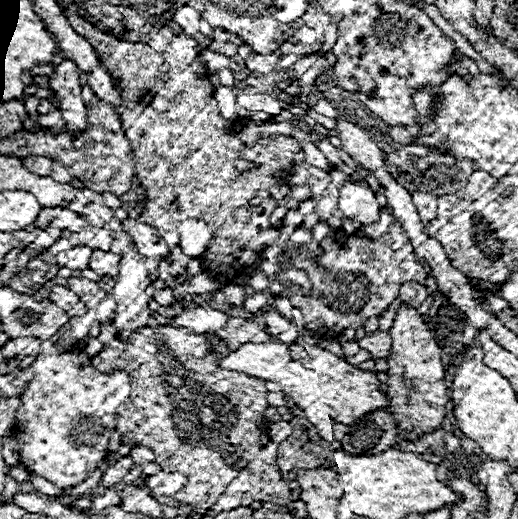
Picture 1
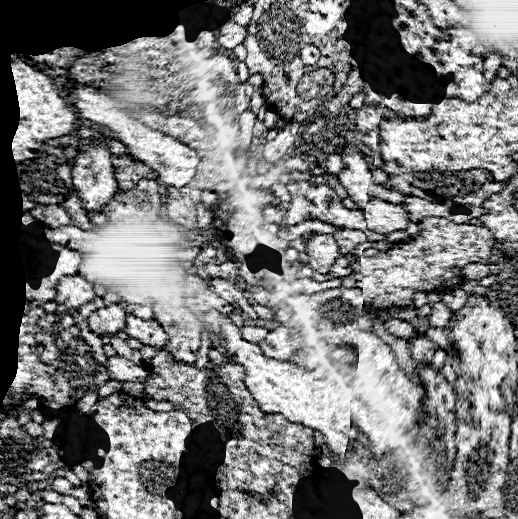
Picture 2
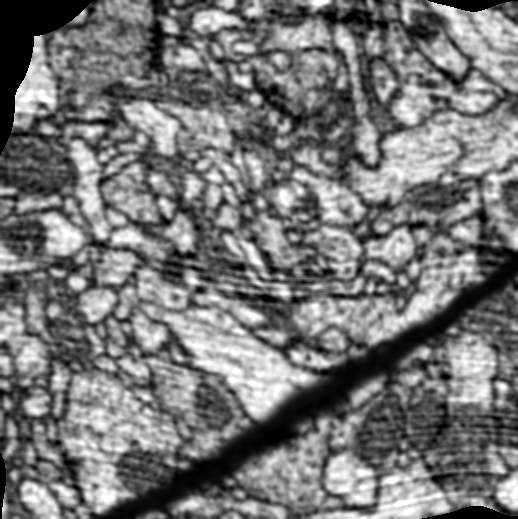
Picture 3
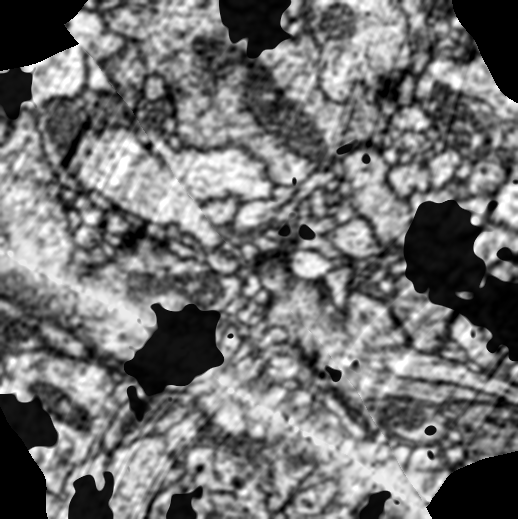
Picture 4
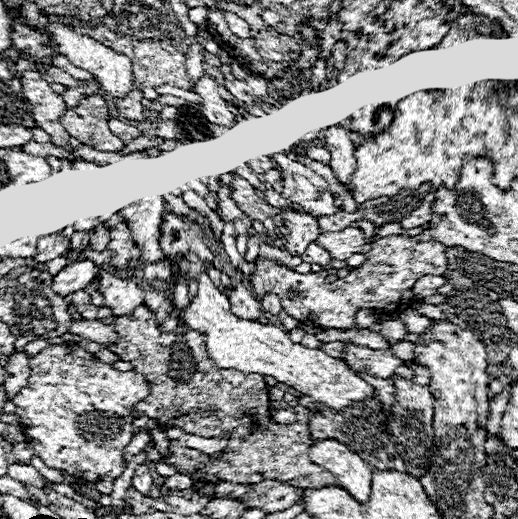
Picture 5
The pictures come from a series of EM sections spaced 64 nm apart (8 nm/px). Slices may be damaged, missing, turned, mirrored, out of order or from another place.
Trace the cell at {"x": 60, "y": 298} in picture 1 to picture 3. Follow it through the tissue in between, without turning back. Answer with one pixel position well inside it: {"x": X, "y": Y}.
{"x": 140, "y": 373}

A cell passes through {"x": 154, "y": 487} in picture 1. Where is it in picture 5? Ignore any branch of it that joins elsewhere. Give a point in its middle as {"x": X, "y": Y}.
{"x": 182, "y": 482}

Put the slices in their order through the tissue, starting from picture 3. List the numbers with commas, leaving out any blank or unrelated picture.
3, 5, 2, 4, 1

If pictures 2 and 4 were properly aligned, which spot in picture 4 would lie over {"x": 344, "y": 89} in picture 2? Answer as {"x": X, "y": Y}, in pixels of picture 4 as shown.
{"x": 280, "y": 499}

